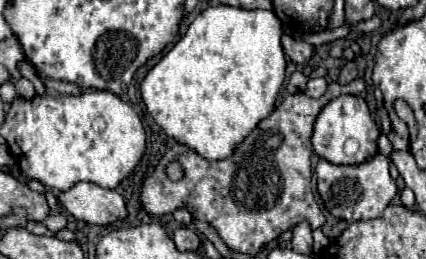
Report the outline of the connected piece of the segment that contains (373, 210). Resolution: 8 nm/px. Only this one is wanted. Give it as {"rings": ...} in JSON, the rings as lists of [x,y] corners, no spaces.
{"rings":[[[374,154],[362,164],[332,164],[328,160],[320,160],[316,166],[318,192],[326,208],[330,210],[330,214],[346,222],[382,216],[384,208],[398,192],[396,182],[390,178],[388,166],[390,166],[390,160],[384,154]]]}

